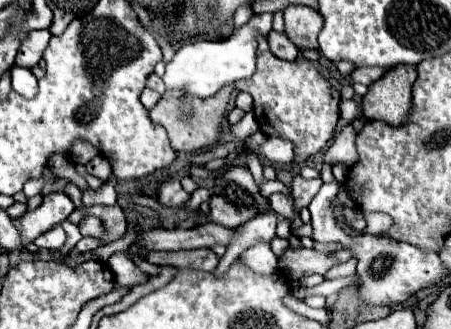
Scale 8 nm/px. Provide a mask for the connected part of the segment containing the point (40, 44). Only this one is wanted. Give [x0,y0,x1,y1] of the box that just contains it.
[16,31,52,67]

